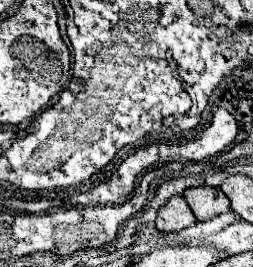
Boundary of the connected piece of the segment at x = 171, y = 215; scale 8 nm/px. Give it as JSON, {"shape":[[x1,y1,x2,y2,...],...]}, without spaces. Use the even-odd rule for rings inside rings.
{"shape":[[173,196,157,210,157,228,161,232,177,232,195,224,195,216,183,196]]}

